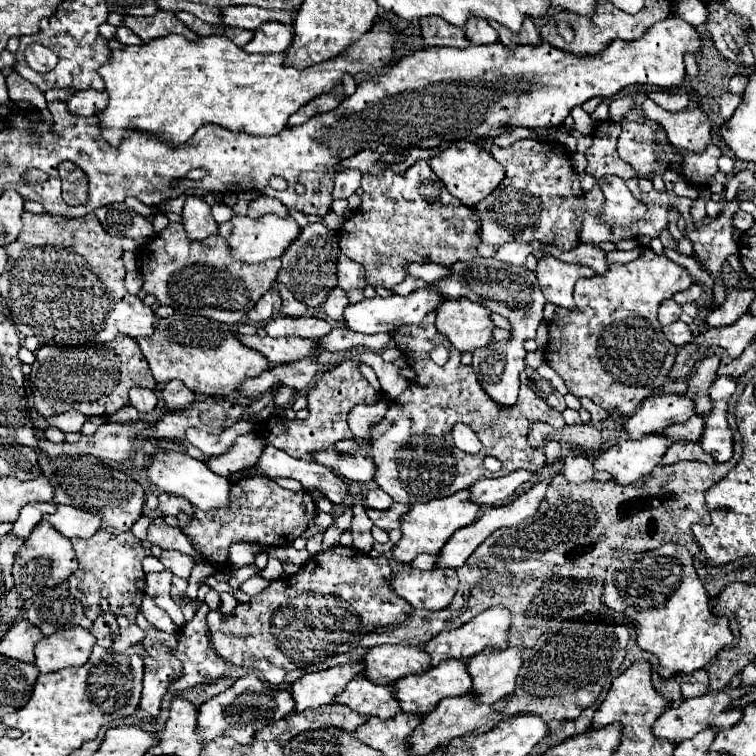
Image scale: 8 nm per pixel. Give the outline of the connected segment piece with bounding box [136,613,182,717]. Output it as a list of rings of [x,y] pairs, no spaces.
[[[140,613],[136,621],[146,637],[142,641],[148,655],[144,655],[144,691],[140,699],[140,709],[148,711],[152,717],[160,713],[160,701],[168,691],[170,681],[182,675],[180,661],[170,655],[170,651],[178,645],[178,633],[164,633],[152,627],[146,617]]]

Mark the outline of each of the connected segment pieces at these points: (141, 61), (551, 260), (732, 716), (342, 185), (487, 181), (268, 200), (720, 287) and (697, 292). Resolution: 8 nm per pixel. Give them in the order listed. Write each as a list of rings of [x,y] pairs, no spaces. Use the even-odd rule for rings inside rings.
[[[382,13],[376,17],[372,29],[356,43],[352,43],[346,49],[346,53],[340,53],[338,57],[328,59],[320,65],[308,67],[306,71],[296,71],[284,65],[284,53],[268,53],[268,55],[246,53],[244,49],[240,49],[228,37],[222,35],[200,37],[196,41],[188,41],[186,37],[180,35],[156,37],[142,45],[130,45],[128,49],[112,51],[112,61],[100,69],[100,75],[106,79],[106,91],[110,95],[110,103],[96,117],[102,123],[104,139],[108,139],[108,143],[112,145],[120,143],[126,127],[136,127],[140,131],[152,133],[166,143],[184,143],[206,123],[214,123],[228,131],[242,131],[248,135],[276,135],[286,127],[288,117],[292,113],[296,113],[308,101],[332,91],[338,83],[342,83],[344,73],[378,75],[380,69],[392,61],[394,43],[396,43],[396,29],[390,21],[390,15]]]
[[[544,255],[538,261],[538,281],[540,287],[544,291],[544,297],[564,309],[572,309],[574,307],[574,299],[572,299],[572,289],[574,283],[582,277],[592,277],[594,271],[586,265],[578,265],[578,263],[564,263],[556,257]]]
[[[728,687],[728,689],[722,689],[722,691],[708,691],[702,697],[684,699],[678,707],[668,707],[656,719],[656,723],[652,725],[652,733],[654,733],[656,739],[666,739],[670,743],[682,743],[686,739],[692,739],[696,733],[700,733],[706,727],[718,727],[718,729],[732,727],[736,721],[740,721],[742,709],[728,709],[728,707],[732,707],[732,703],[746,693],[748,691],[744,691],[744,687]]]
[[[344,169],[344,171],[336,173],[336,185],[334,185],[332,197],[334,199],[350,197],[360,187],[360,179],[362,179],[362,173],[356,169]]]
[[[458,141],[450,145],[448,149],[430,159],[430,167],[444,181],[446,189],[468,207],[474,207],[484,197],[488,197],[504,179],[504,167],[496,163],[496,159],[492,159],[492,155],[486,153],[480,145],[470,141]]]
[[[260,195],[256,197],[250,205],[248,205],[248,217],[250,219],[260,219],[262,215],[266,213],[274,213],[274,215],[288,215],[288,209],[282,205],[282,201],[278,199],[272,199],[272,197],[266,197],[266,195]]]
[[[734,199],[724,205],[722,213],[714,223],[702,225],[698,229],[690,230],[685,228],[687,236],[694,243],[696,257],[700,265],[708,271],[708,275],[714,279],[714,289],[712,289],[712,299],[702,307],[702,309],[714,309],[720,303],[724,303],[726,293],[724,293],[724,279],[722,279],[722,265],[730,255],[736,255],[736,241],[730,241],[730,231],[732,231],[732,217],[738,211],[740,201]]]
[[[692,283],[690,289],[686,289],[686,291],[682,291],[682,293],[676,293],[672,299],[682,305],[682,303],[688,303],[688,301],[698,301],[698,299],[702,297],[702,293],[704,293],[704,289],[702,289],[700,285]]]

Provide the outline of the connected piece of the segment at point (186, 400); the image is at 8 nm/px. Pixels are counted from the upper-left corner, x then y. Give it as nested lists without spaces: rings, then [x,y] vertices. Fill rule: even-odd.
[[[168,381],[166,387],[162,389],[162,397],[164,397],[166,405],[174,411],[186,409],[190,403],[196,401],[194,391],[190,391],[182,381]]]

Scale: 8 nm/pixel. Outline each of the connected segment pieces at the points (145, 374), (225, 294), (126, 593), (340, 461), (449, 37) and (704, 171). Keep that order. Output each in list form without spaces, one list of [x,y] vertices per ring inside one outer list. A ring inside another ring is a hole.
[[[116,335],[110,343],[92,343],[92,345],[80,345],[80,347],[40,347],[36,351],[36,359],[32,363],[30,383],[34,391],[34,405],[36,411],[44,417],[54,417],[58,413],[66,411],[82,411],[84,415],[100,415],[108,417],[116,413],[118,409],[128,405],[128,391],[132,387],[144,387],[144,389],[156,389],[156,381],[152,379],[148,361],[144,359],[138,341],[128,335]]]
[[[170,223],[160,231],[160,241],[148,245],[142,257],[144,289],[156,295],[160,305],[170,305],[178,313],[208,315],[222,323],[240,323],[256,301],[272,287],[282,261],[270,259],[264,263],[244,263],[230,255],[228,243],[220,235],[206,241],[192,241],[186,237],[182,223]]]
[[[100,529],[92,539],[72,539],[72,545],[78,559],[78,571],[70,575],[68,589],[84,605],[86,617],[96,621],[96,617],[100,615],[100,601],[106,599],[114,615],[126,615],[134,623],[146,595],[146,575],[142,571],[142,559],[152,555],[150,549],[146,551],[142,547],[142,541],[134,537],[132,531],[114,535],[104,529]]]
[[[334,447],[316,449],[316,451],[312,451],[312,459],[350,481],[366,483],[374,475],[372,457],[364,457],[364,447],[358,447],[348,453],[340,453]]]
[[[424,17],[420,19],[420,31],[422,31],[424,47],[438,47],[438,45],[468,47],[468,39],[464,39],[462,29],[452,27],[450,23],[444,23],[444,19]]]
[[[708,145],[708,149],[700,155],[684,153],[682,155],[682,173],[690,183],[706,183],[718,171],[718,157],[720,149],[716,145]]]

